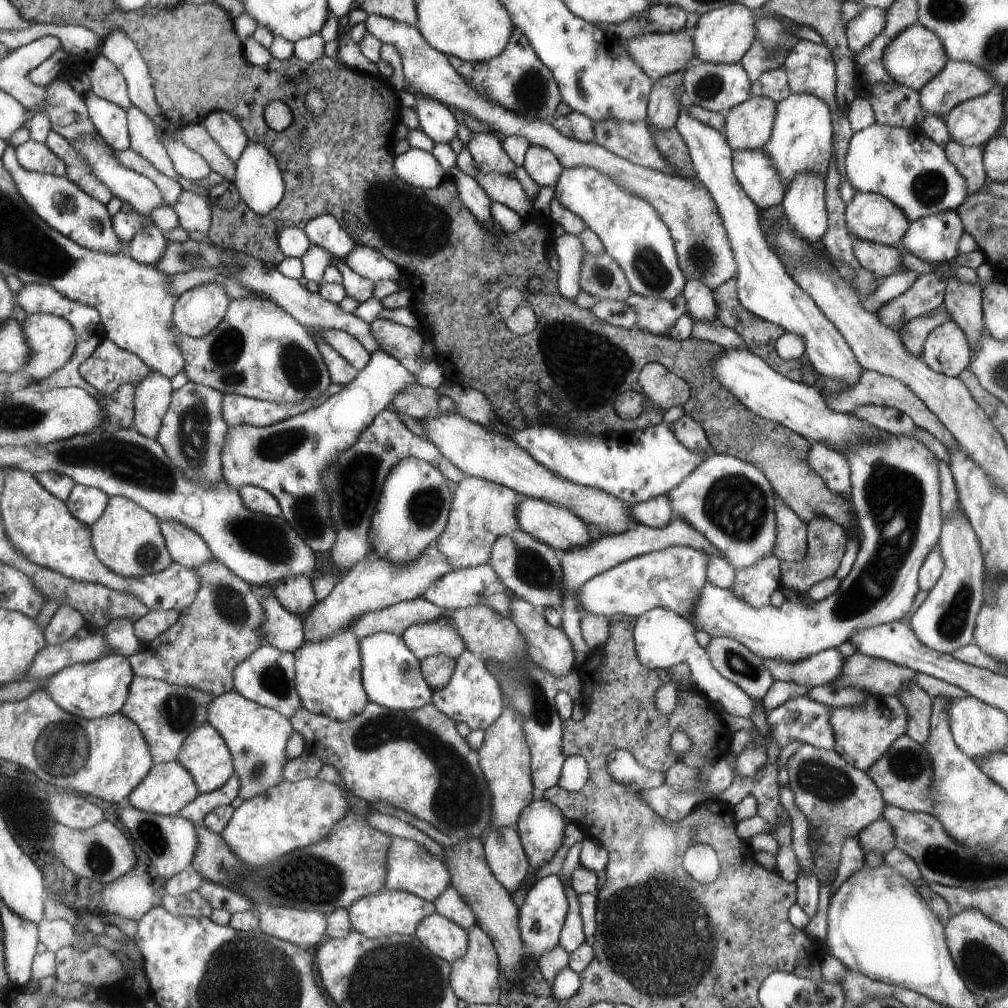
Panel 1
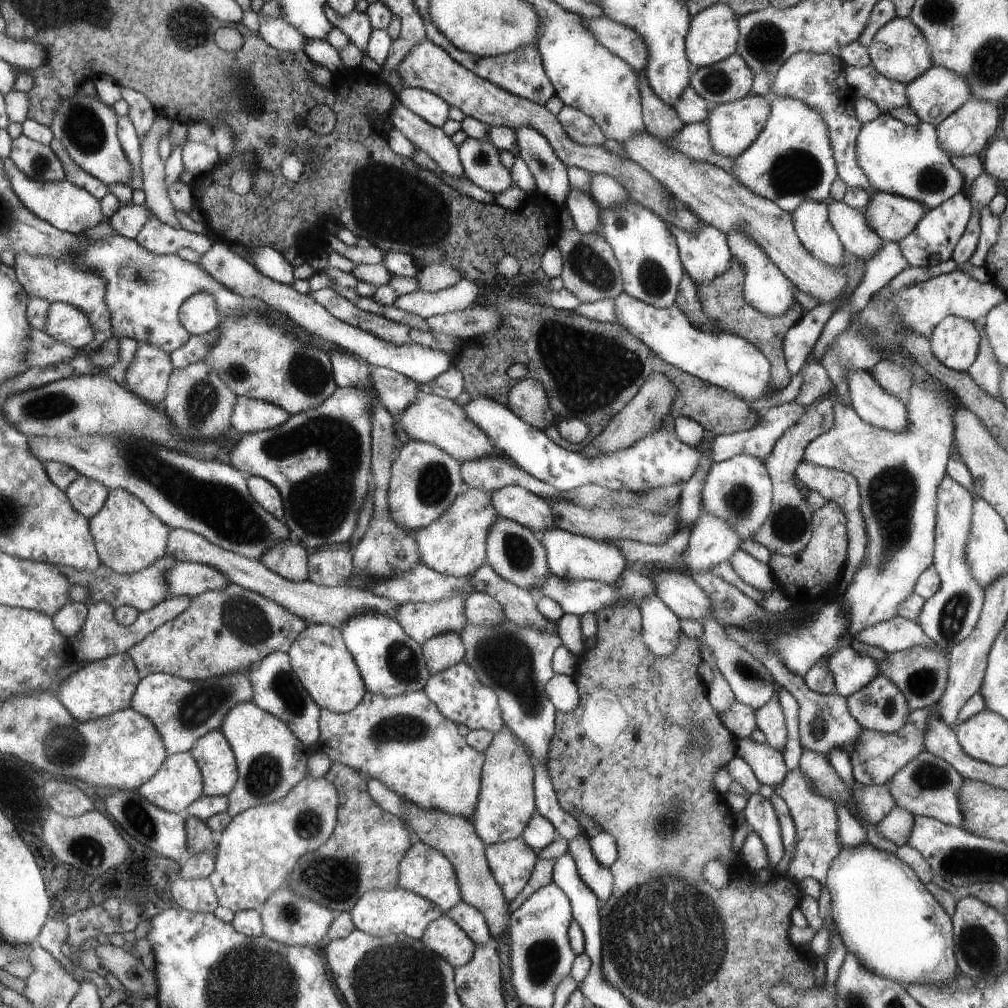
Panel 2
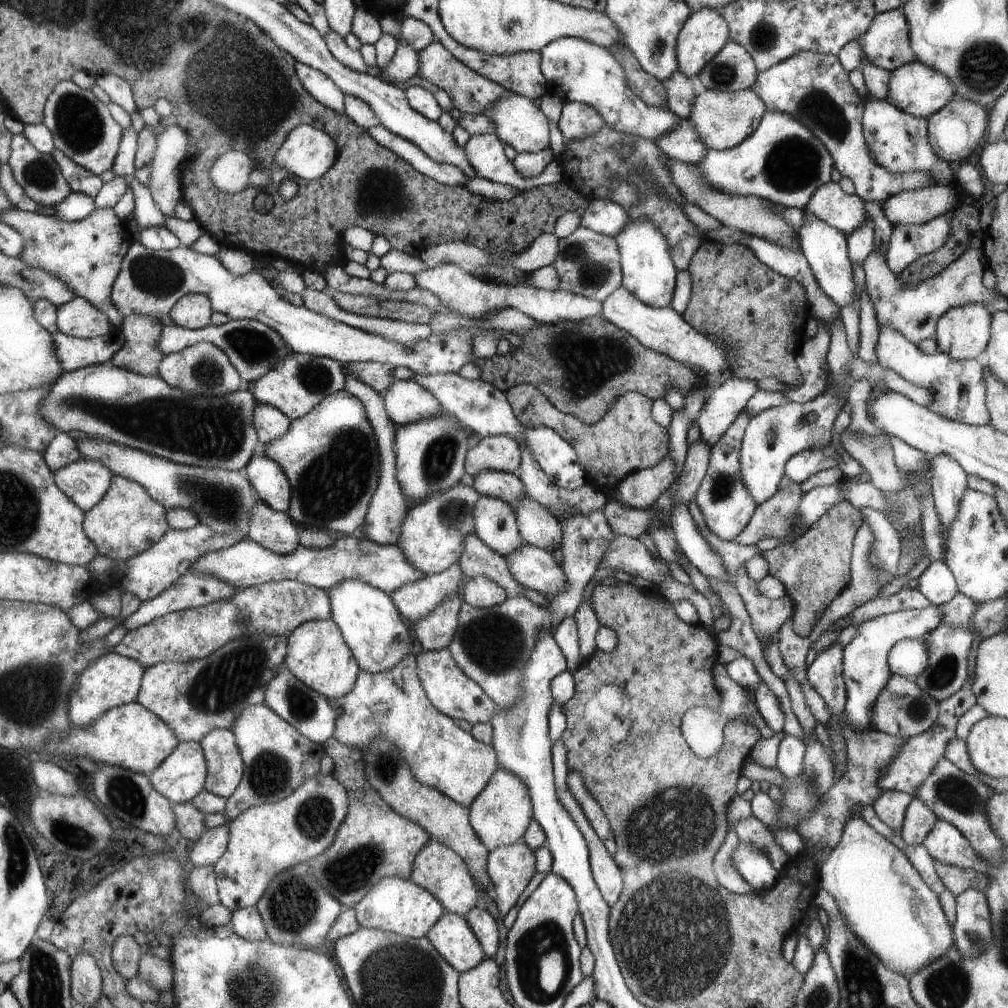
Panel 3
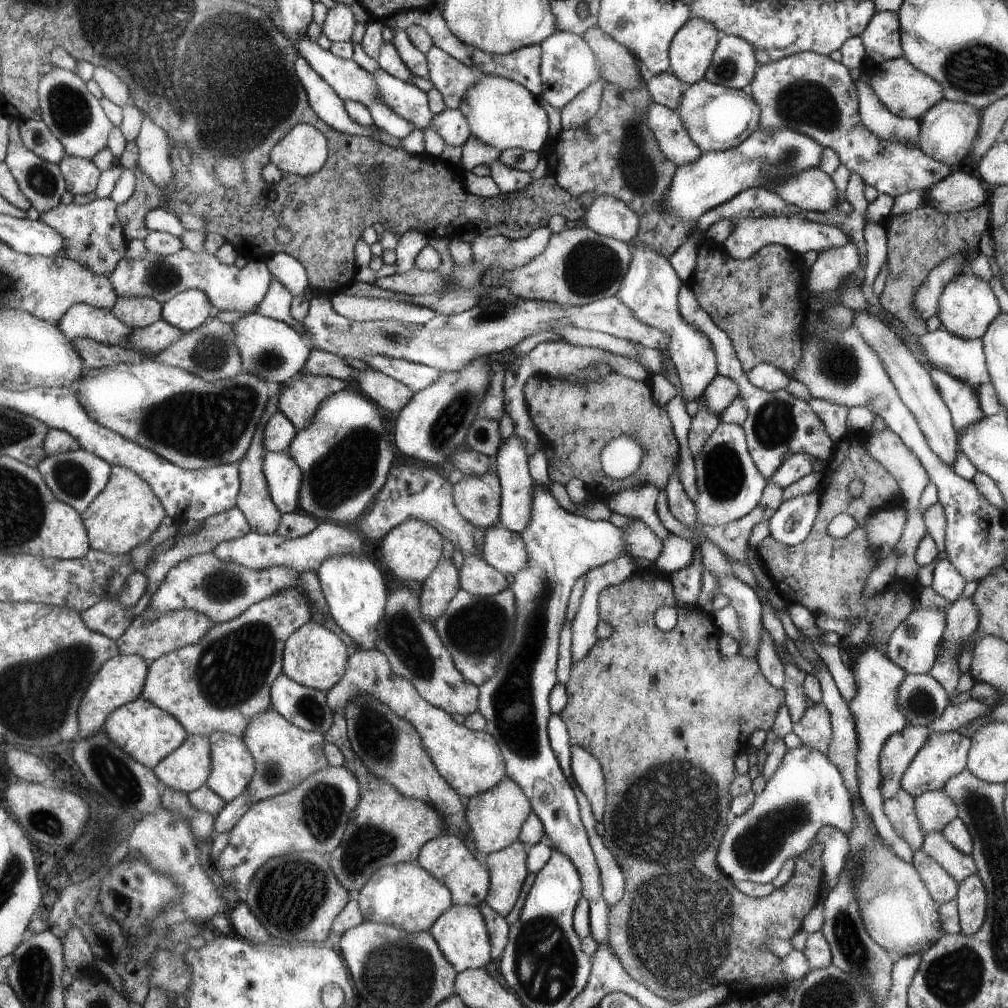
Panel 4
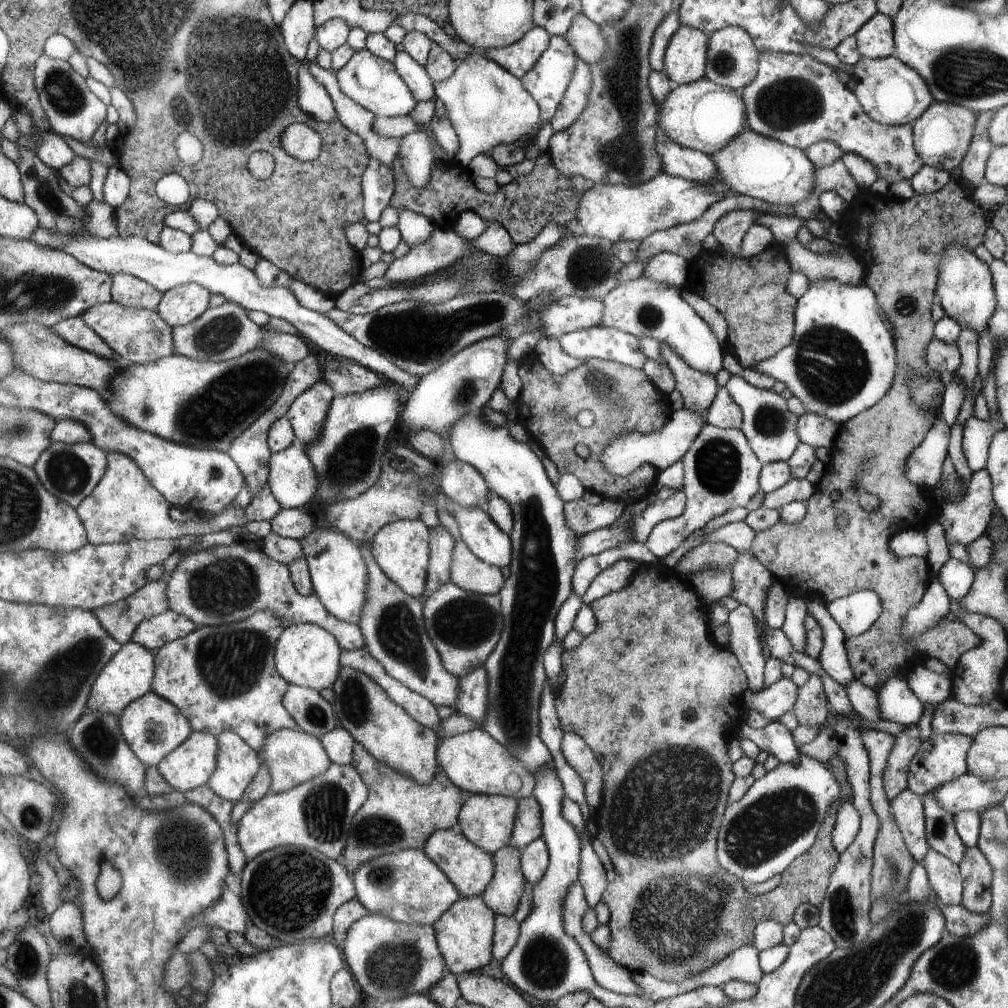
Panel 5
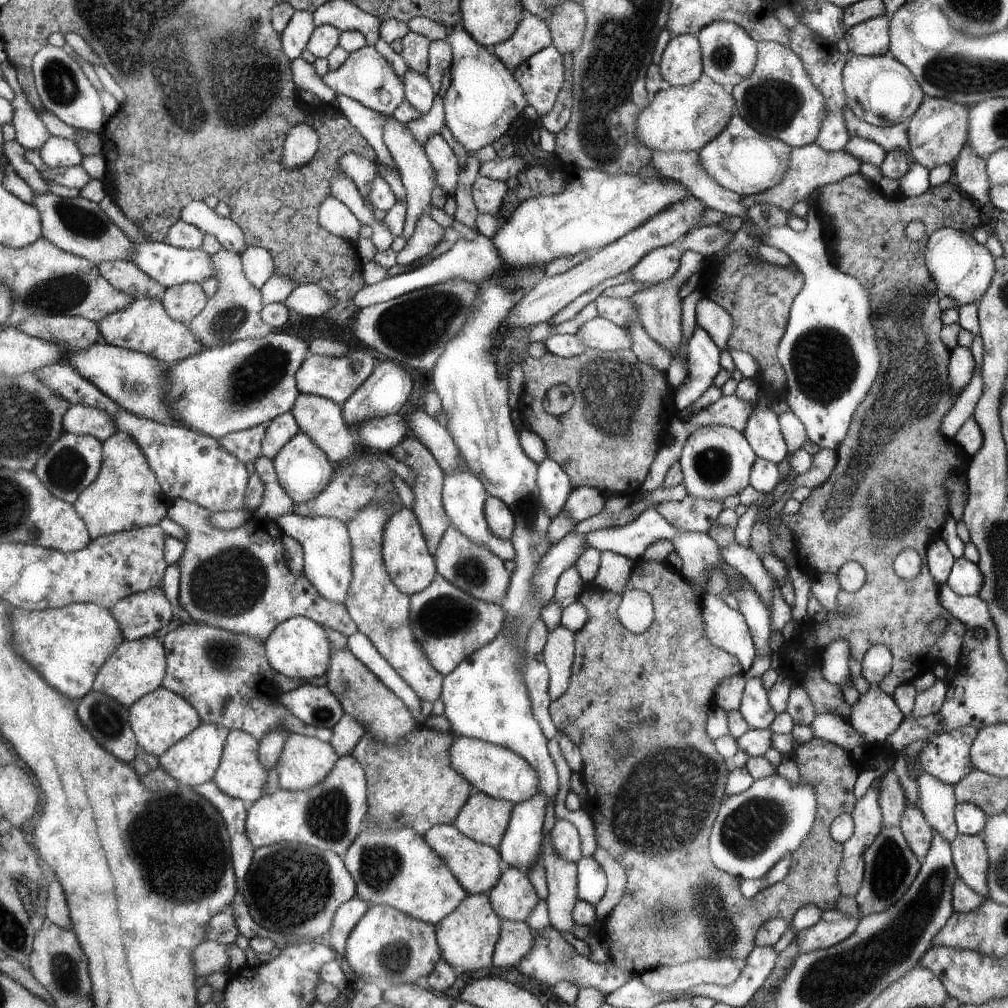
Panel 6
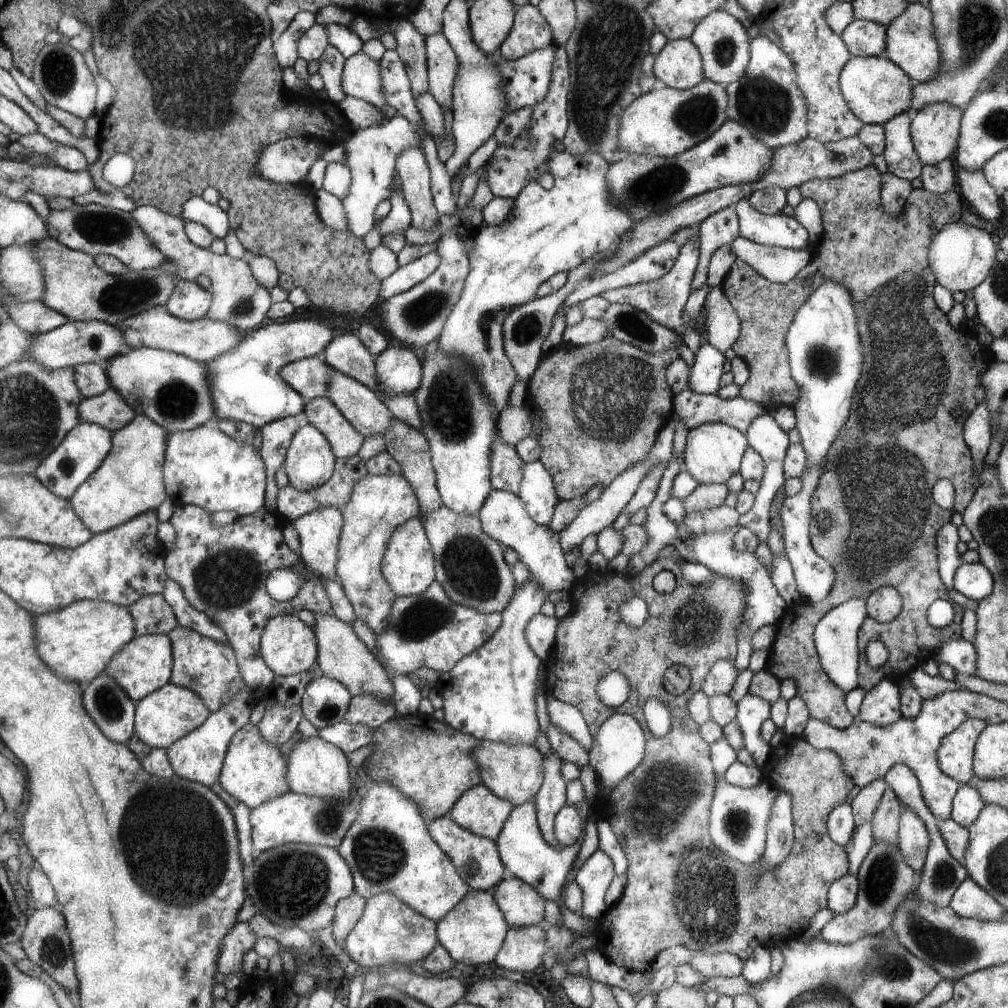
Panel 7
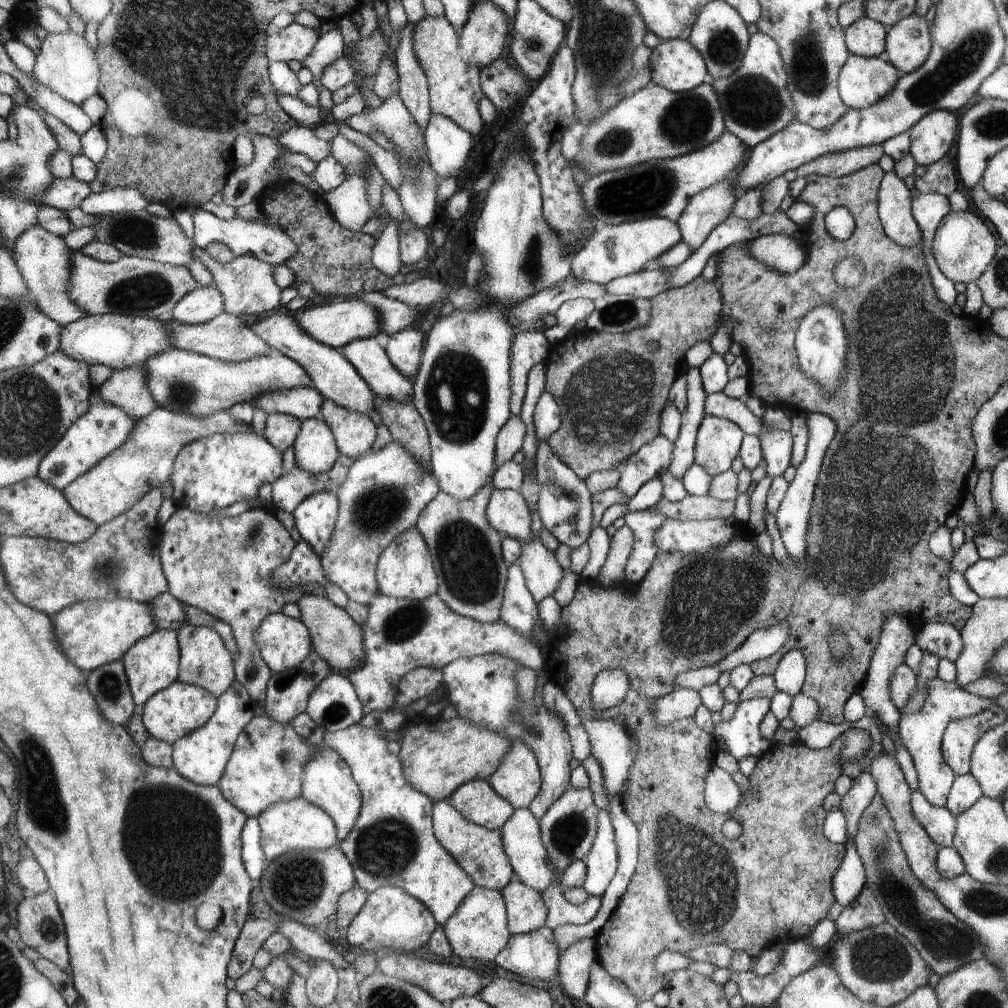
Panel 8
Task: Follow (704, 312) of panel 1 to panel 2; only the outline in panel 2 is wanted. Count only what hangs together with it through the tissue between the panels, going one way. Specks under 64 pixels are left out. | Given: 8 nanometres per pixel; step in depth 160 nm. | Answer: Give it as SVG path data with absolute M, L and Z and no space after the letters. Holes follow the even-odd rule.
M664 222L671 235L675 237L675 245L677 246L677 255L681 262L684 271L689 275L689 278L697 285L703 285L704 283L711 283L712 280L724 272L729 270L732 266L730 261L731 253L728 249L728 243L725 234L715 230L709 225L702 227L702 230L695 236L692 233L685 232L681 228L673 226L670 222Z

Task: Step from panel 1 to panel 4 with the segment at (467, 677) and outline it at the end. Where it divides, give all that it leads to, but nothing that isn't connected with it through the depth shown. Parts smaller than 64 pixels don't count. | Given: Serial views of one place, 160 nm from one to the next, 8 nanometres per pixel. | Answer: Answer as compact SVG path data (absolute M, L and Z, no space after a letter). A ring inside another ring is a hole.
M403 584L397 586L397 588L389 588L384 616L381 624L378 624L377 630L378 638L376 639L375 649L388 658L392 671L405 677L405 680L410 680L416 691L429 704L433 704L434 707L441 708L449 714L461 714L461 716L469 716L472 712L478 710L479 688L465 680L465 676L457 670L448 648L440 639L436 629L433 628L432 624L424 621L420 613L420 600L417 593L403 586Z

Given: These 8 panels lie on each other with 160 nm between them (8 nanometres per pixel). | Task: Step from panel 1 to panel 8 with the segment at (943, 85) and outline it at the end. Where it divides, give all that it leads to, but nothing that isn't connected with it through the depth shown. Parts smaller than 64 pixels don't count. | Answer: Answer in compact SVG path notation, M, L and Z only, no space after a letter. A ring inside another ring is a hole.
M849 54L840 68L838 86L849 109L871 107L883 99L900 80L901 72L880 56L865 58Z

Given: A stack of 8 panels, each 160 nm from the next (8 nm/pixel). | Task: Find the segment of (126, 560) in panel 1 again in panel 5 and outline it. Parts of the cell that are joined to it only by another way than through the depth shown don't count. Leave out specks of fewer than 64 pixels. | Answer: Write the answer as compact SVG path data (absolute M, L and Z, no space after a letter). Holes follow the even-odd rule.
M116 452L108 454L108 471L105 473L104 478L101 479L100 484L94 489L92 494L76 509L81 520L84 521L89 543L95 546L126 543L131 542L133 539L150 541L153 539L179 539L186 535L191 537L195 535L208 535L209 532L225 530L229 526L240 526L247 521L244 509L229 508L207 521L200 522L197 520L197 522L194 522L191 520L184 523L175 522L171 518L171 504L169 500L150 483L137 462L126 454Z

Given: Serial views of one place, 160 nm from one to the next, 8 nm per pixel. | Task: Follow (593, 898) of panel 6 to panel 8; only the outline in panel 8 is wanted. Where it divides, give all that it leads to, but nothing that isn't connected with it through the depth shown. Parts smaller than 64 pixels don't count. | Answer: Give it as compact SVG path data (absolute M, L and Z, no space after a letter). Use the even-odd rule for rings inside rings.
M606 809L597 811L596 836L592 848L584 856L586 875L582 884L585 892L601 896L611 882L618 865L618 852L614 841L614 830Z

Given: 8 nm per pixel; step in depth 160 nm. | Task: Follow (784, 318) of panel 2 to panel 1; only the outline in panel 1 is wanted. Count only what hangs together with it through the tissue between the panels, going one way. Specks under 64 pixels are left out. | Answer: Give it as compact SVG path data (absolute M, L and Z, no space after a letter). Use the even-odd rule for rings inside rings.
M729 279L719 287L712 290L712 296L716 303L716 318L725 327L734 330L736 334L740 334L745 348L750 352L761 357L762 361L766 361L774 370L785 375L789 380L802 382L802 369L804 368L804 358L785 360L776 352L776 340L784 334L784 328L763 320L761 317L750 313L739 301L736 292L736 279Z

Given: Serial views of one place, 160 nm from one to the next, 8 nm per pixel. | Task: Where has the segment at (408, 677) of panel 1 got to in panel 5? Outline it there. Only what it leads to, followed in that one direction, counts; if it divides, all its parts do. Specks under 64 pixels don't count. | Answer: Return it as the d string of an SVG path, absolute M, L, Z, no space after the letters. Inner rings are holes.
M316 523L299 540L308 566L311 586L324 607L337 617L337 620L358 626L362 607L366 604L366 591L369 588L366 562L360 549L353 544L353 540L329 527L329 525L320 527Z

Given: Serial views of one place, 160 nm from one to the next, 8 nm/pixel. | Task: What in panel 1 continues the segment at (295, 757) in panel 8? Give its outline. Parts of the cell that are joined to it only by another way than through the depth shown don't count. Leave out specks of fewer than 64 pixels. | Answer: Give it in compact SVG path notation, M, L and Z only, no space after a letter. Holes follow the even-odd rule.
M209 721L185 739L177 761L189 769L201 793L220 789L234 771L228 745Z

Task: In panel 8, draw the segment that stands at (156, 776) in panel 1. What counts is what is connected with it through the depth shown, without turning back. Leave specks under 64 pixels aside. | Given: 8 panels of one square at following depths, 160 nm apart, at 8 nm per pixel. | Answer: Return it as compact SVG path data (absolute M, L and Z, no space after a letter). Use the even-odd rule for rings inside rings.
M234 680L231 687L218 698L218 707L207 724L181 737L174 744L174 766L184 777L200 785L217 785L224 766L232 754L237 735L254 717L257 704L240 682Z

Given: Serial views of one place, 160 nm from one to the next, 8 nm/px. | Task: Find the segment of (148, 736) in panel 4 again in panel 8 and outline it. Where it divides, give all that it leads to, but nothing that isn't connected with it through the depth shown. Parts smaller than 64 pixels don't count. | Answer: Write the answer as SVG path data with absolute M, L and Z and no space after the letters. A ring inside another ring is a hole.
M177 679L143 705L143 722L153 737L174 745L181 737L209 722L218 707L218 698L206 688Z

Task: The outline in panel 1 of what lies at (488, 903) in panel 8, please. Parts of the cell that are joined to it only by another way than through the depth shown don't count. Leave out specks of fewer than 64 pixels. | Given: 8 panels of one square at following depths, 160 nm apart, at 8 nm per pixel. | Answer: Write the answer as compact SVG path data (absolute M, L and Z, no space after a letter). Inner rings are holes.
M434 912L417 923L413 936L444 961L453 962L465 954L468 935L464 928Z

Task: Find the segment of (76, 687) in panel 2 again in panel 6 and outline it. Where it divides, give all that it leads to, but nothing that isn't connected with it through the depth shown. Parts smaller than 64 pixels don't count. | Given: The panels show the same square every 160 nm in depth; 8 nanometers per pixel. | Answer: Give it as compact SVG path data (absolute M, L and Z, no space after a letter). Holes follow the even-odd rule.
M155 636L127 641L100 668L93 689L117 699L127 708L162 686L167 674L168 660L164 642Z

